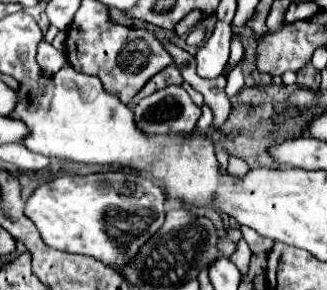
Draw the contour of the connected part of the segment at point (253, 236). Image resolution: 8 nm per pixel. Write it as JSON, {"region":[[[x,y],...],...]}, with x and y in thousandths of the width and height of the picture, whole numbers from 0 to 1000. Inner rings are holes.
{"region":[[[737,783],[737,803],[743,803],[743,824],[761,838],[761,852],[768,852],[768,866],[774,872],[798,872],[798,866],[817,866],[823,859],[823,845],[829,845],[829,859],[835,859],[835,824],[817,824],[817,817],[798,817],[786,797],[774,797],[774,790],[761,790],[761,783]]]}

